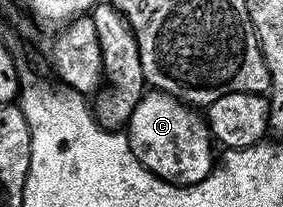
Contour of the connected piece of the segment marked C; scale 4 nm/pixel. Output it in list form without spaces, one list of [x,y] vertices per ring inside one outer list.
[[[144,91],[129,118],[125,135],[133,154],[155,176],[170,184],[196,184],[211,173],[213,137],[207,121],[194,107],[164,92]]]

